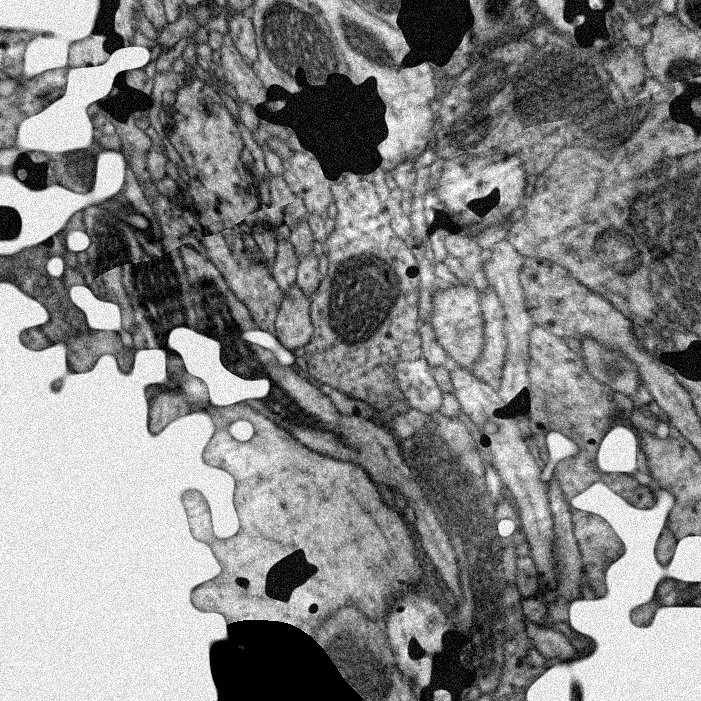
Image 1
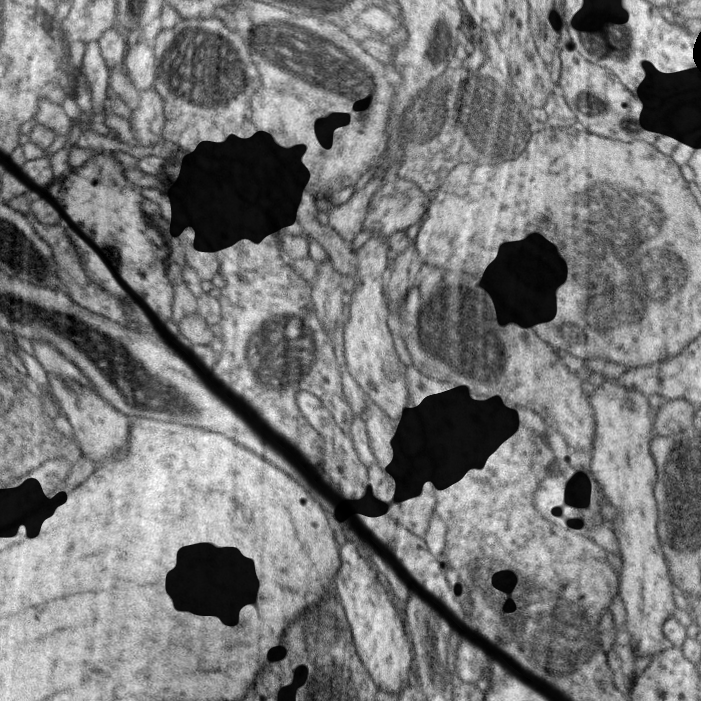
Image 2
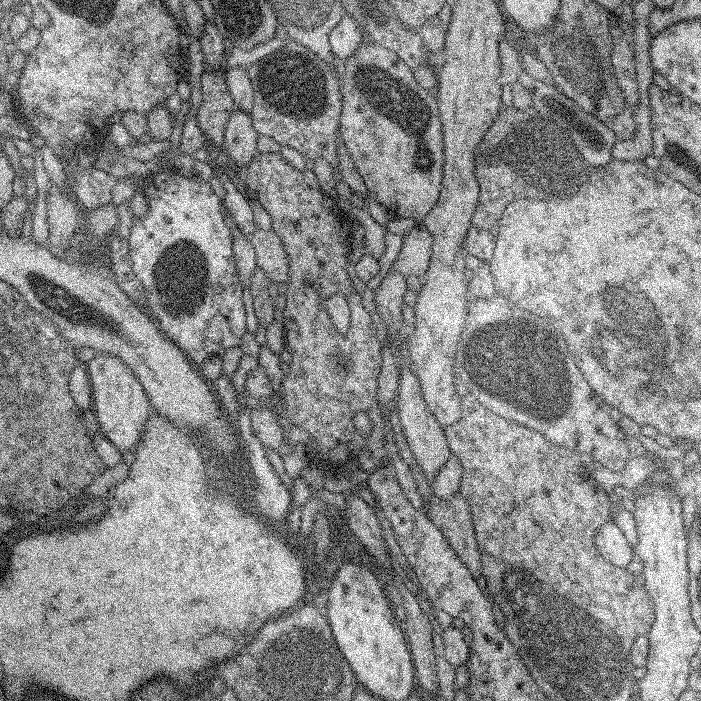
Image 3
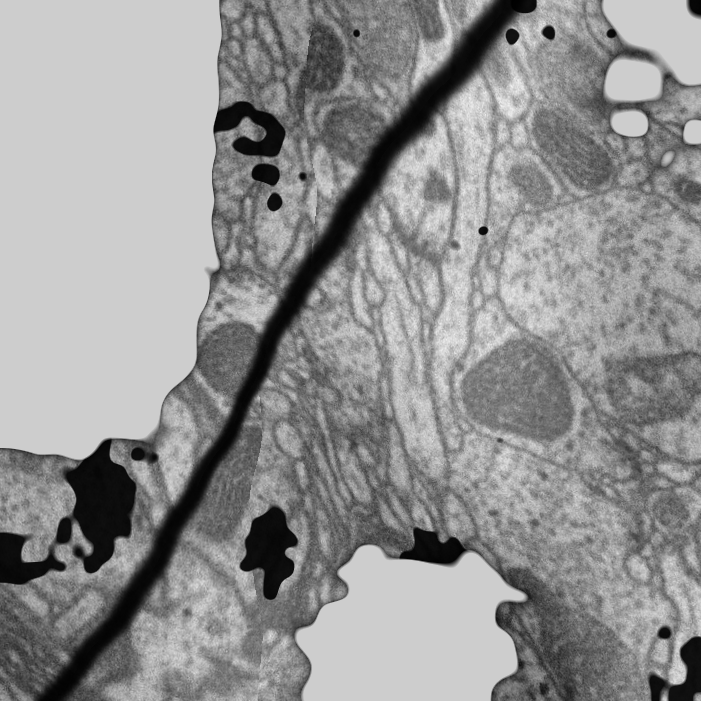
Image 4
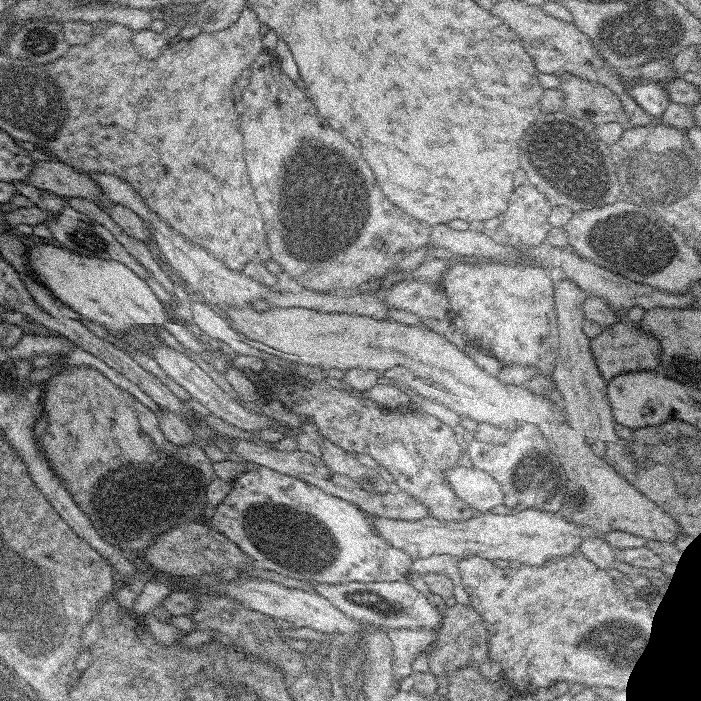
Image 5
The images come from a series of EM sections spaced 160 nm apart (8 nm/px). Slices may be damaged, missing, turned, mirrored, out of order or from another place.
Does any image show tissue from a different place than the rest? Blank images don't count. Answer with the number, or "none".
none

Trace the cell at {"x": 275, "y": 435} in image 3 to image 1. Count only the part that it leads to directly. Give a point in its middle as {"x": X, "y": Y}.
{"x": 292, "y": 325}

